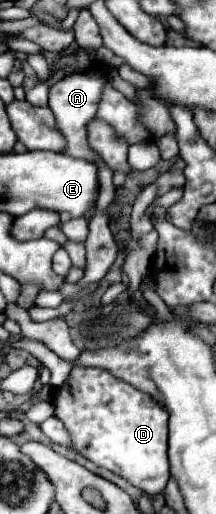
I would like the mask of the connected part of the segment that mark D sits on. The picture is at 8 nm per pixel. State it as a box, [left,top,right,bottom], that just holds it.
[52,365,170,497]

